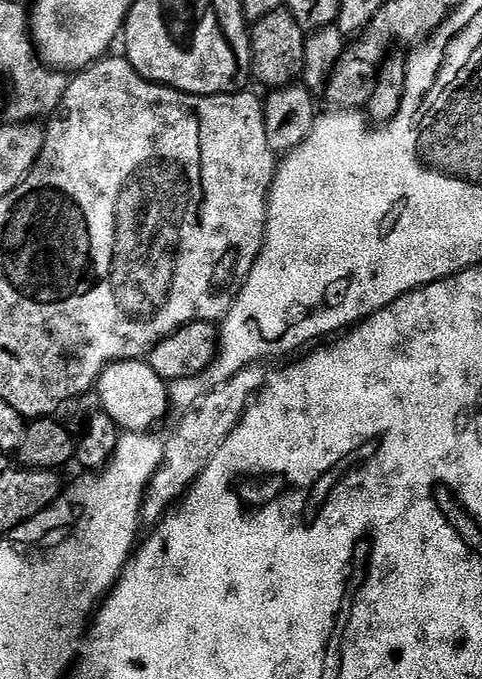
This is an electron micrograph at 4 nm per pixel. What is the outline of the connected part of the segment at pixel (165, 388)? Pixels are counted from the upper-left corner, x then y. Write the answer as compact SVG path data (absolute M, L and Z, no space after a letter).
M143 359L123 360L106 366L96 379L94 391L100 396L100 407L103 412L110 414L110 418L114 418L114 422L124 432L151 433L155 429L152 427L167 414L168 408L170 409L169 385L162 378L158 378L158 374L154 374L154 370L150 370L150 366Z

